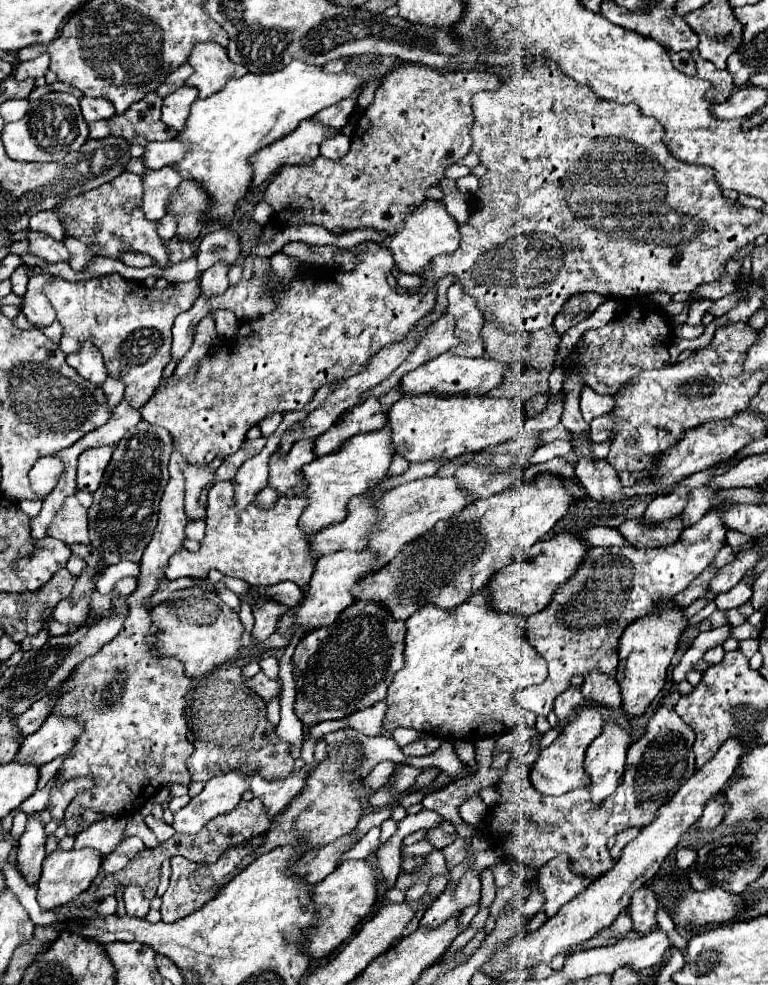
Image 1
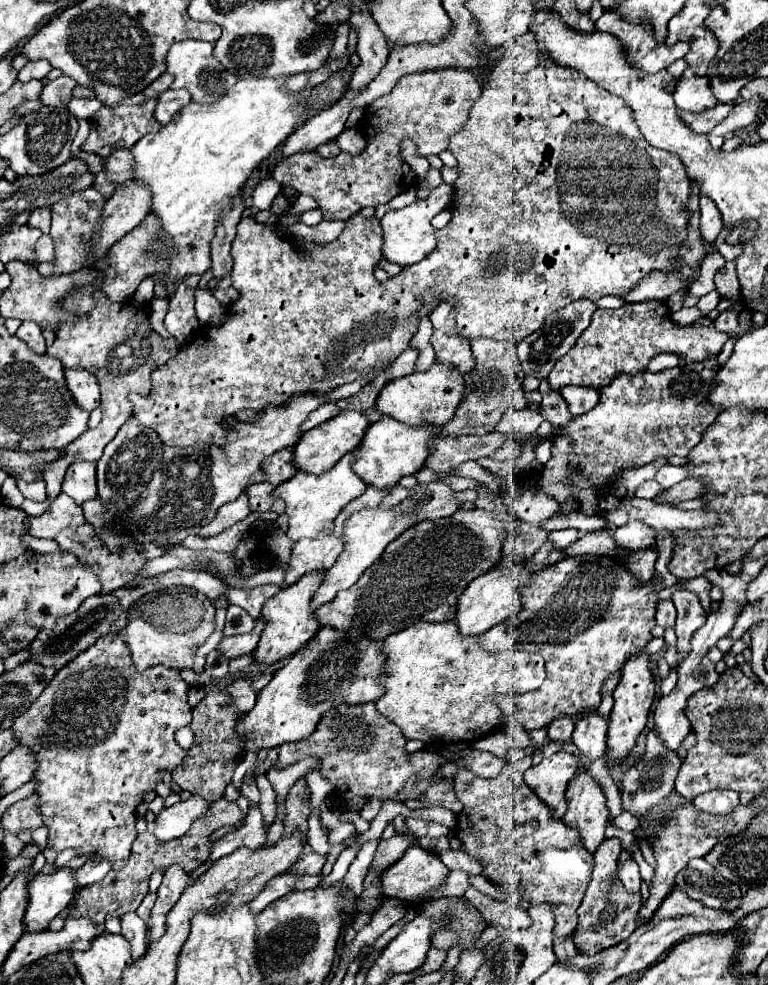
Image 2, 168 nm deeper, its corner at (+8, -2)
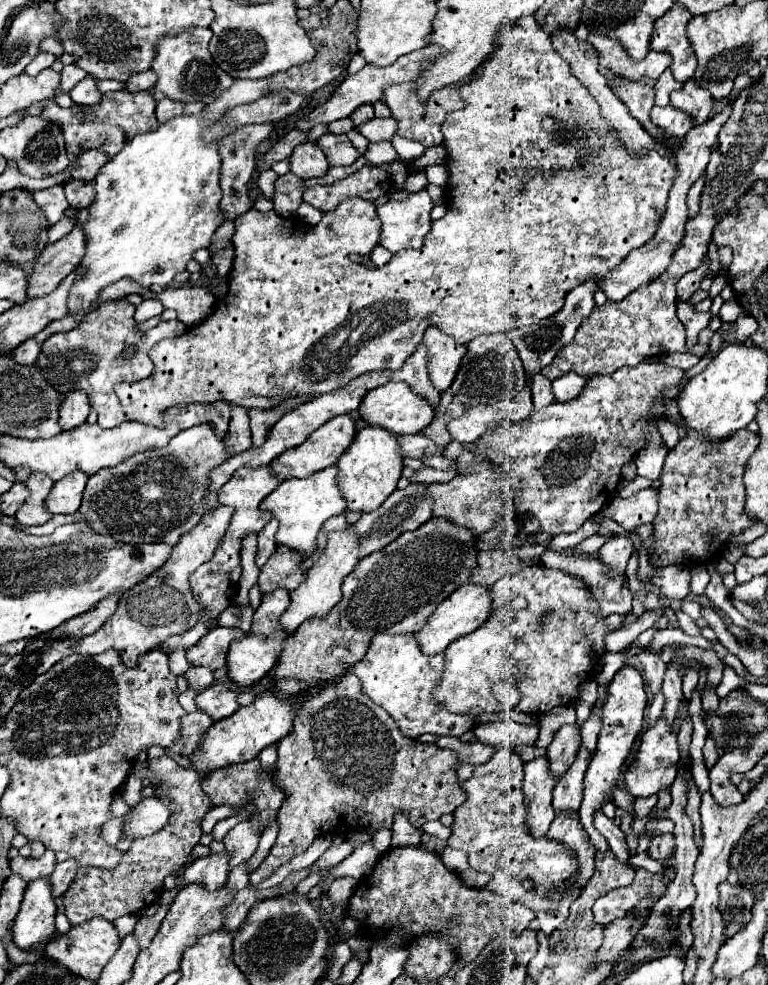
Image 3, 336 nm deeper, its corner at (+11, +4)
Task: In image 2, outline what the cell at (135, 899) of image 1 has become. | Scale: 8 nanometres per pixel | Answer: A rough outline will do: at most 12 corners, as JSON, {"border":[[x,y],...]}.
{"border":[[135,912],[121,916],[121,934],[131,942],[133,958],[145,946],[145,922]]}

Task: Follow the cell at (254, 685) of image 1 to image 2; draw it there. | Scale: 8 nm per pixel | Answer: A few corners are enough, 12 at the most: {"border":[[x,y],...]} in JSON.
{"border":[[237,678],[227,692],[239,712],[249,712],[257,702],[251,680]]}

